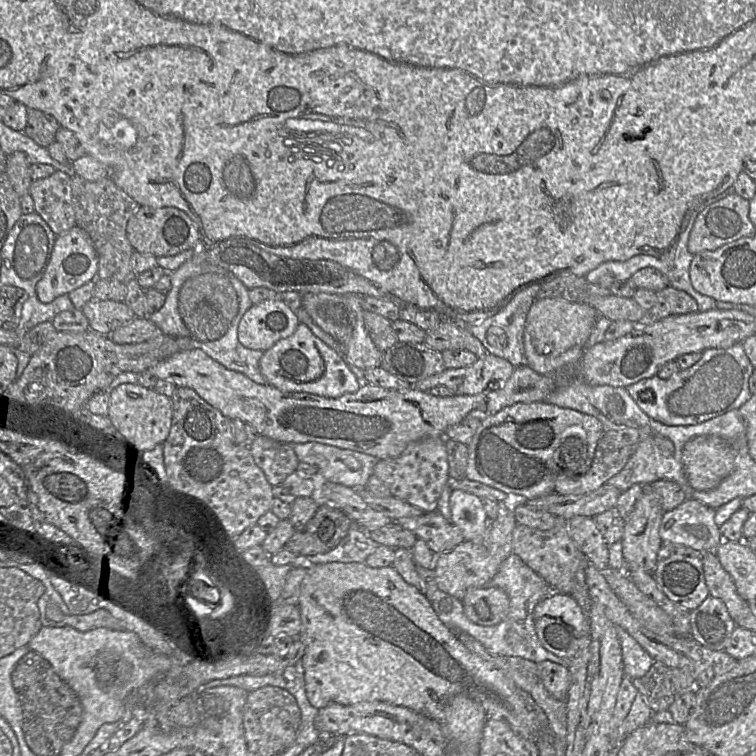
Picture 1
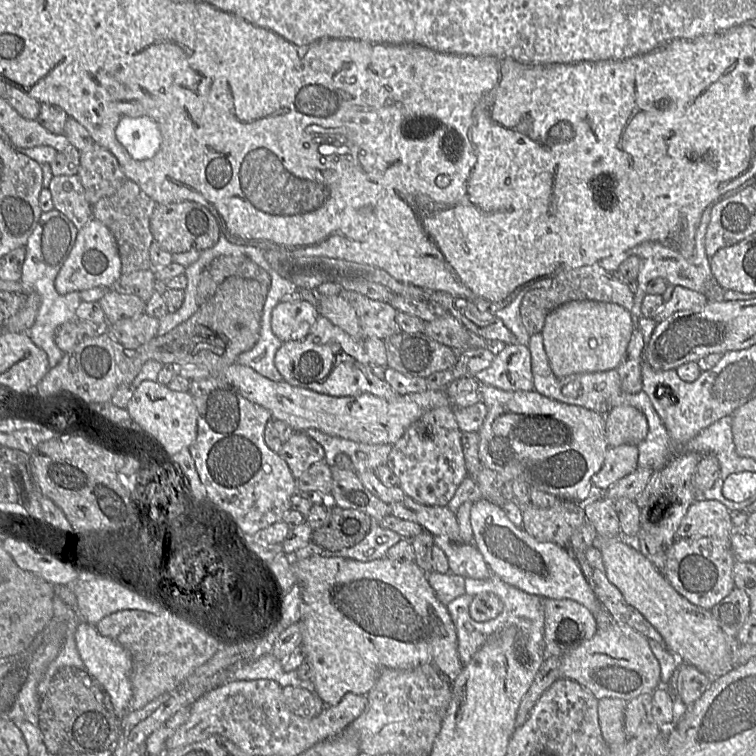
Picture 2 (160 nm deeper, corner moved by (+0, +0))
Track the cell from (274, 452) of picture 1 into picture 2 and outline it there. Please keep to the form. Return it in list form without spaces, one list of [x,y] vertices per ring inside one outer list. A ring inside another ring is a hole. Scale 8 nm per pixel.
[[[295,432],[283,444],[279,455],[289,466],[293,477],[299,480],[313,464],[324,459],[325,452],[306,432]]]

